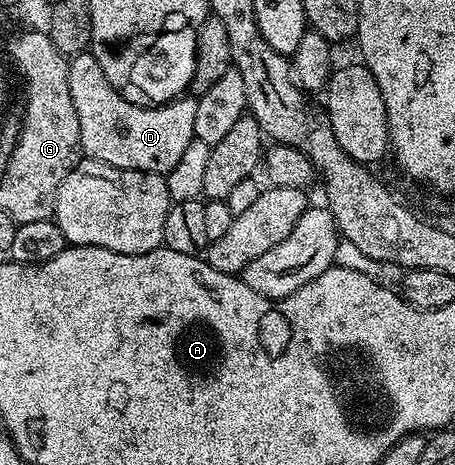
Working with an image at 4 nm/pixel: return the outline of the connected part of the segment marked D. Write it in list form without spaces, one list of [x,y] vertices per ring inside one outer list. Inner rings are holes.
[[[89,50],[70,57],[69,94],[73,98],[73,110],[77,110],[77,122],[81,130],[81,152],[86,159],[100,160],[109,166],[117,166],[125,170],[141,170],[142,172],[157,172],[166,174],[177,166],[181,153],[189,147],[189,142],[195,139],[193,117],[197,114],[197,99],[176,98],[158,106],[144,106],[129,102],[105,78],[105,70],[101,70],[101,62]]]

